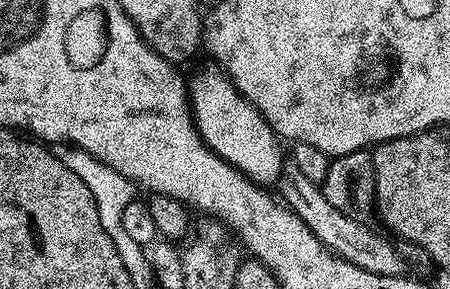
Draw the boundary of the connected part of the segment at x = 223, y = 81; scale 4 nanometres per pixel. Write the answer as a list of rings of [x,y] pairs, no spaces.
[[[219,66],[211,67],[194,73],[192,80],[190,76],[187,81],[188,99],[192,106],[192,120],[200,132],[200,137],[214,155],[221,156],[226,163],[232,164],[249,180],[253,180],[261,186],[275,185],[280,178],[280,169],[286,163],[285,153],[284,156],[280,153],[281,141],[273,128],[266,122],[266,118],[262,118],[262,114],[258,114],[256,107],[234,86],[234,82],[224,72],[224,69]]]

